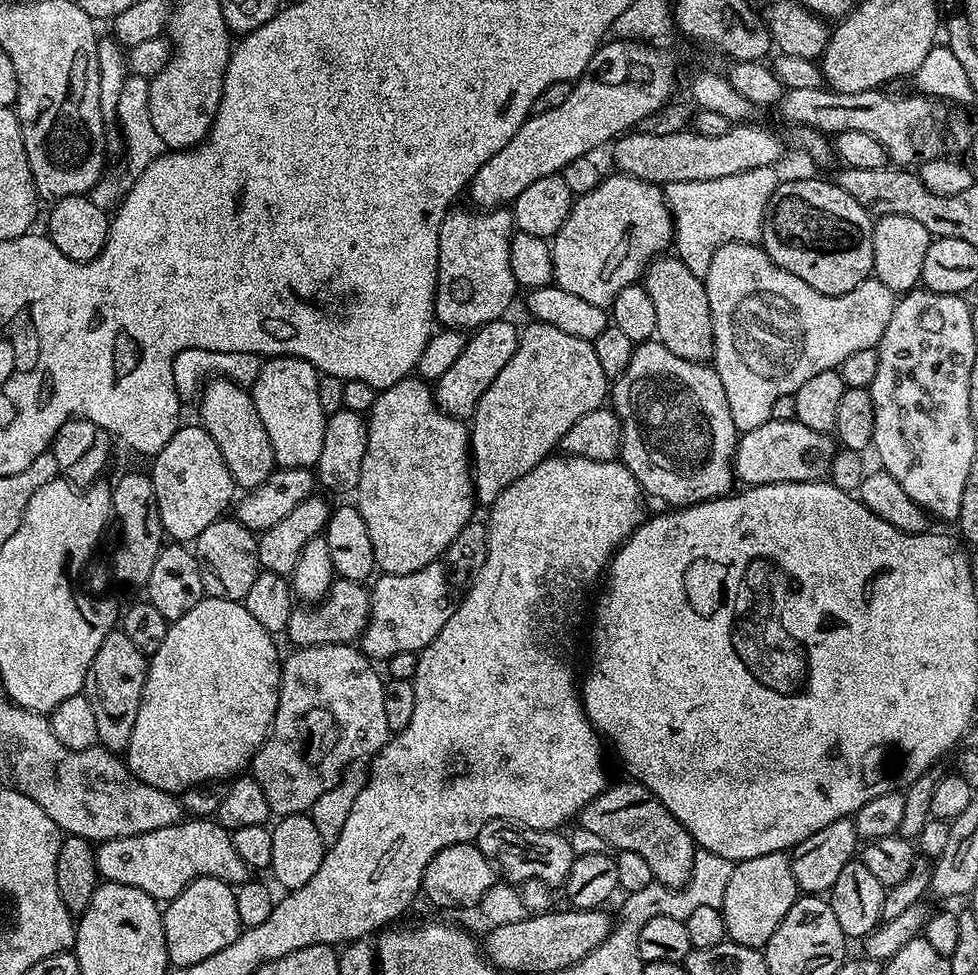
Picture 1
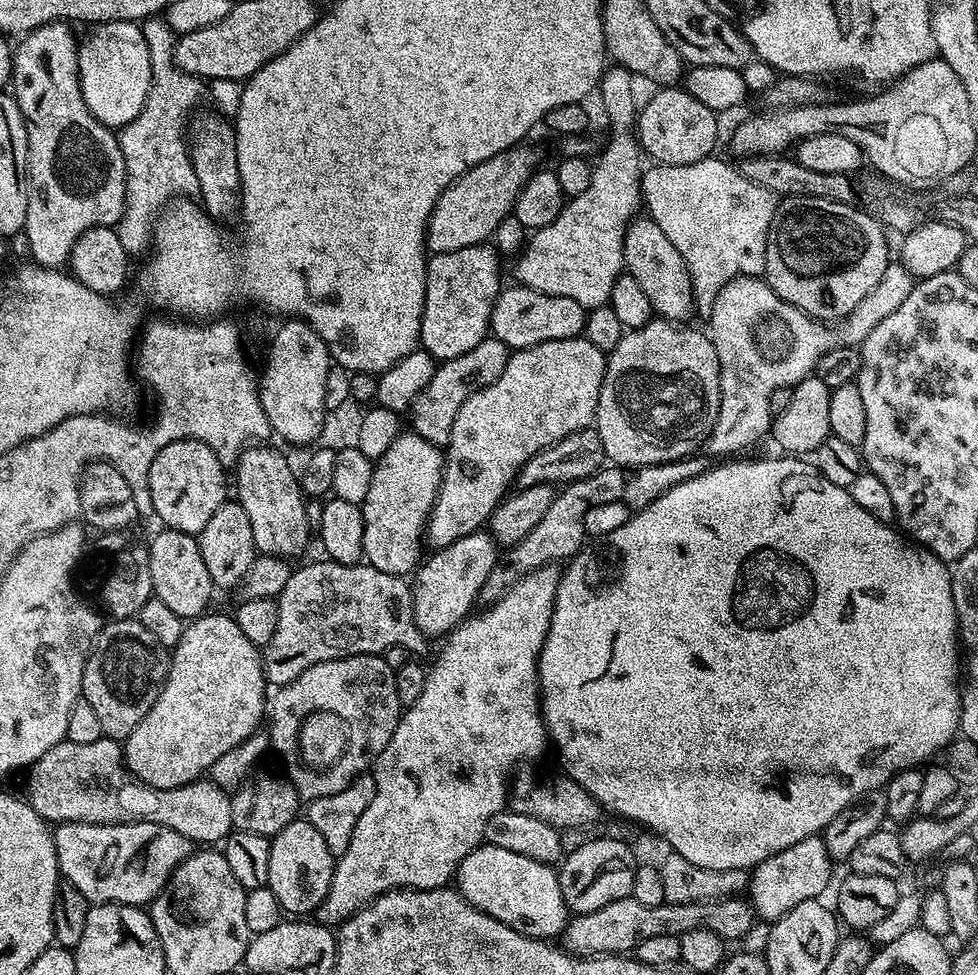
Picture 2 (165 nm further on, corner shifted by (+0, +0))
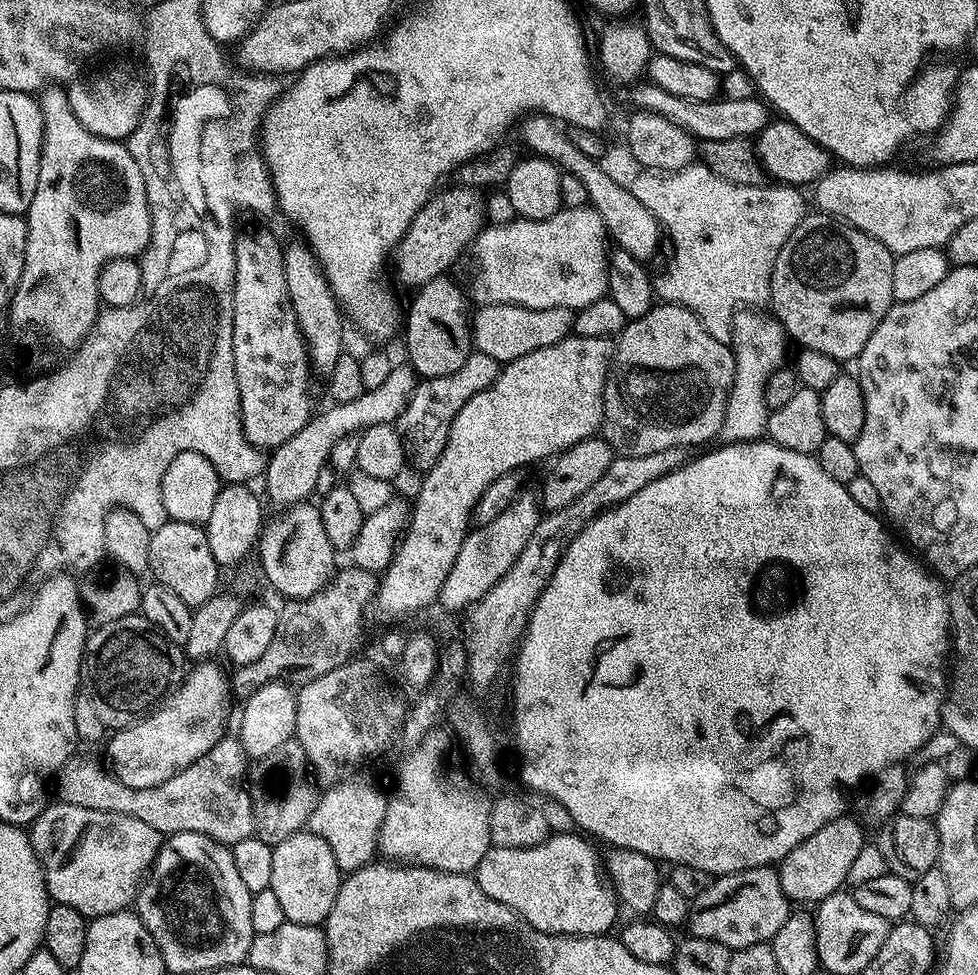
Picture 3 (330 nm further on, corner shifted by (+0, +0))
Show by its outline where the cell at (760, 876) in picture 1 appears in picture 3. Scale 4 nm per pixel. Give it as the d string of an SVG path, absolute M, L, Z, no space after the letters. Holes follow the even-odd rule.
M845 814L838 820L832 820L818 834L810 834L806 842L794 846L790 854L780 861L778 873L780 875L780 886L789 901L798 903L800 906L815 906L825 900L830 894L841 891L845 887L850 865L854 862L858 850L866 843L866 836L860 830L861 825L851 820L851 815Z

